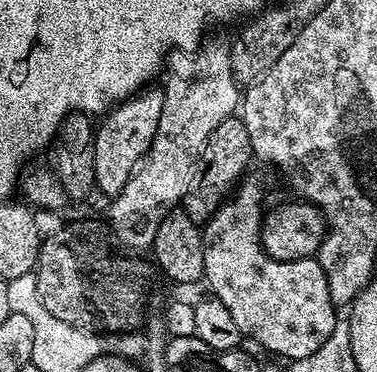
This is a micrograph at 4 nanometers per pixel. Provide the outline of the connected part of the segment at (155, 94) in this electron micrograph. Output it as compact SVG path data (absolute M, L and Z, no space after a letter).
M145 88L120 105L113 106L99 119L95 127L93 140L95 189L108 194L107 196L120 194L126 188L126 182L130 180L140 159L144 157L154 140L154 132L158 128L158 116L162 116L164 91L160 88L152 89Z

